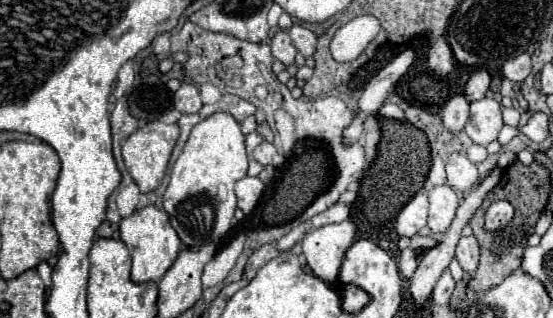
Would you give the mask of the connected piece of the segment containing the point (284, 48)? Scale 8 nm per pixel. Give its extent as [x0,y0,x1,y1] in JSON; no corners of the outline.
[271,31,297,65]

